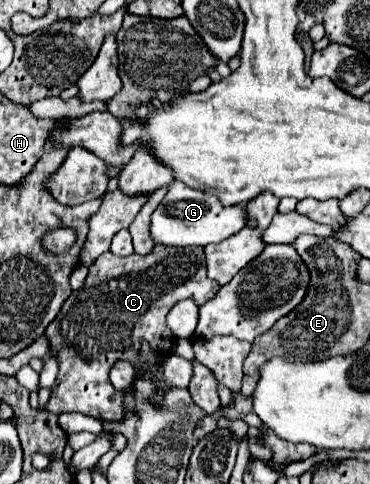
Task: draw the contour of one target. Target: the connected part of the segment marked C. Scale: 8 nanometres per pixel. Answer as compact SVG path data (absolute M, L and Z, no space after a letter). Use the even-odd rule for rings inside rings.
M157 244L151 254L131 254L119 258L111 252L99 256L89 266L85 284L63 302L59 316L47 326L51 356L59 362L57 382L51 388L47 412L81 412L101 422L125 418L123 396L109 382L109 370L115 362L127 360L137 368L149 364L139 358L141 344L147 342L159 356L173 354L175 336L167 328L165 316L183 298L205 304L219 292L219 284L207 278L203 248L175 248Z

